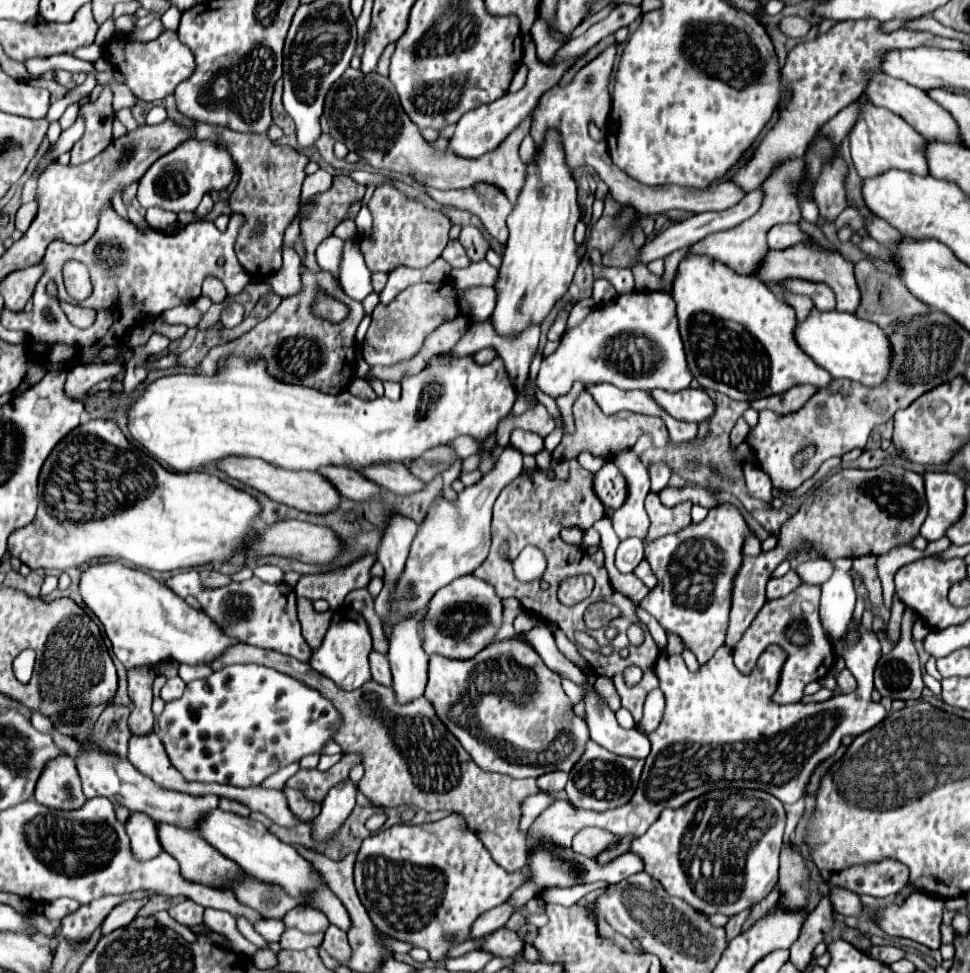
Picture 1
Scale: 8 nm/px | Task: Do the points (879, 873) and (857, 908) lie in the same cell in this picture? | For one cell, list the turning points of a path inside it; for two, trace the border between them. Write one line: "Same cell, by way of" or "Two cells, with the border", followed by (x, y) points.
Two cells, with the border (826, 882), (828, 883), (828, 885), (830, 885), (831, 888), (850, 890), (851, 892), (855, 892), (855, 894), (858, 894), (861, 897)

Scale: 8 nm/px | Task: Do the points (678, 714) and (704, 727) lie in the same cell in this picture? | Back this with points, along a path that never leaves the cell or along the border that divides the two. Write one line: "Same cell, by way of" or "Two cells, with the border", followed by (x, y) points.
Same cell, by way of (691, 721)

